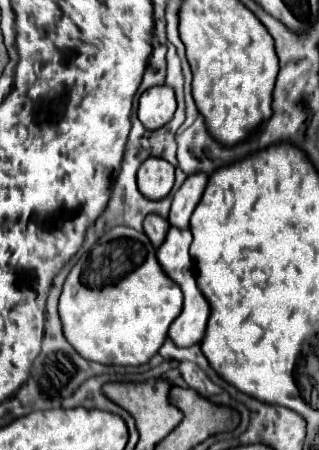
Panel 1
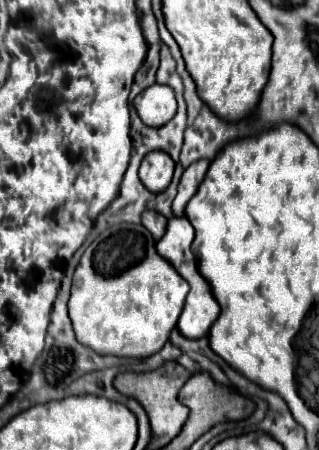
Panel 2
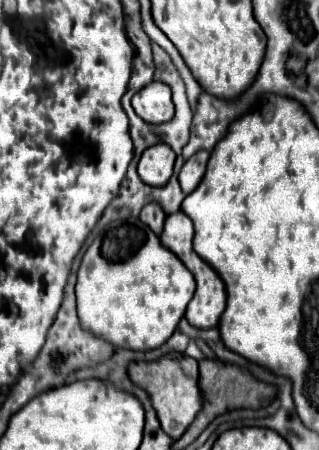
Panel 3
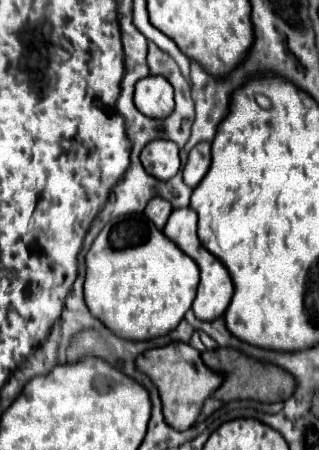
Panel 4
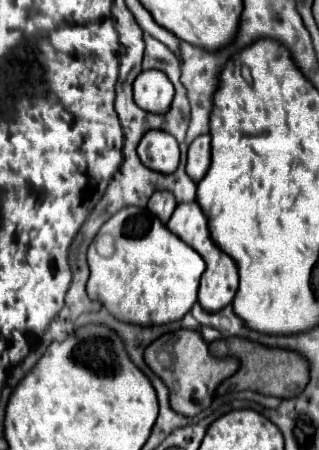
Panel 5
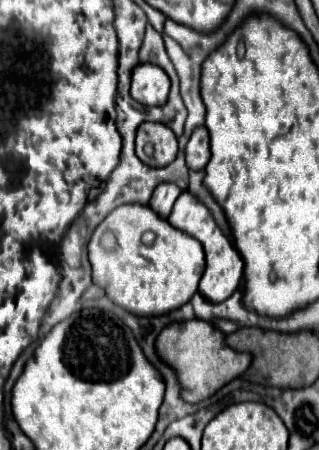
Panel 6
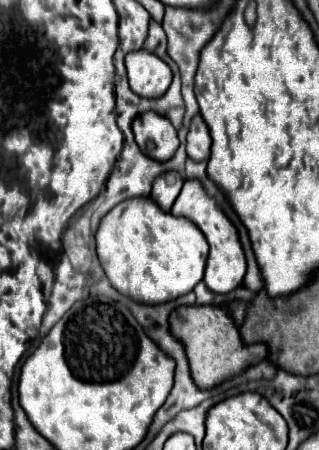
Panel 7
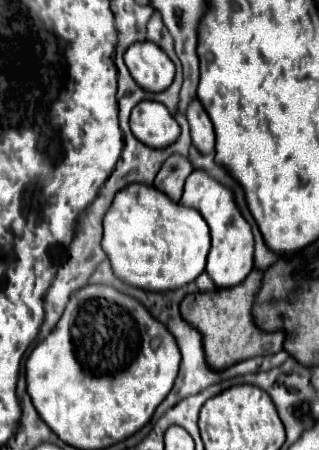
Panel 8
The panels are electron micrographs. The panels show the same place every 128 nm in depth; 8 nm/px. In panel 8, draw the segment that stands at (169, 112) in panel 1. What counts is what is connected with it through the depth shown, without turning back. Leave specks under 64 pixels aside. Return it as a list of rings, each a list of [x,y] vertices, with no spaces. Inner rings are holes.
[[[150,40],[136,42],[124,54],[132,78],[150,92],[162,92],[174,80],[174,62]]]

